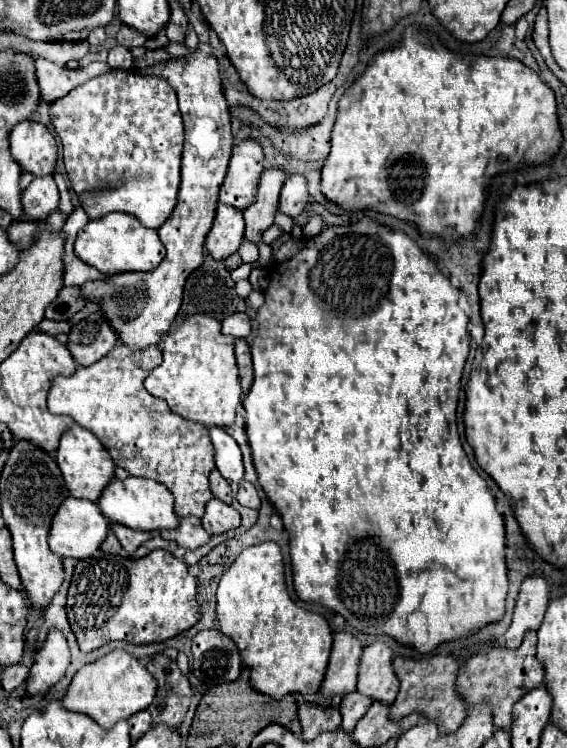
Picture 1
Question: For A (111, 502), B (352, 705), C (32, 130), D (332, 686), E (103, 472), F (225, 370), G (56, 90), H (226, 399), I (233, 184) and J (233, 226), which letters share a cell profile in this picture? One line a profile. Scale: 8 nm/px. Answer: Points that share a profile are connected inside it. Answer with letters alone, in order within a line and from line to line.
A
B
C
D
E
F H
G
I
J

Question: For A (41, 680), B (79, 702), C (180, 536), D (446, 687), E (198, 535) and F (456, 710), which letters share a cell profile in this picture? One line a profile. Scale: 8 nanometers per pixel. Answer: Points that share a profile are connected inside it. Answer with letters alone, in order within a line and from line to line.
A
B
C E
D F

